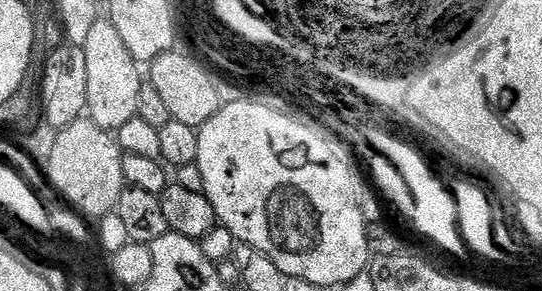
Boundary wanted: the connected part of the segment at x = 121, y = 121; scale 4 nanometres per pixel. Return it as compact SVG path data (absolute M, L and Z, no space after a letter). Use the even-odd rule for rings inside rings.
M98 19L90 28L89 39L86 39L85 64L89 74L89 95L87 96L87 113L89 119L97 127L108 131L118 131L129 123L140 112L139 100L143 97L145 77L139 74L140 62L125 47L121 35L117 35L117 27L113 27L110 19Z

